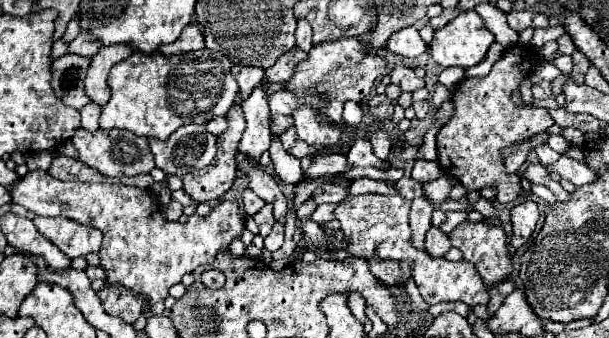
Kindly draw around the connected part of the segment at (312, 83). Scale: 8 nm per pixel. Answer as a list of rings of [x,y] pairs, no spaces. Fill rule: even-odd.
[[[340,38],[334,42],[320,42],[312,46],[312,50],[308,52],[308,58],[294,68],[284,88],[290,92],[296,92],[298,96],[308,92],[322,94],[322,98],[328,101],[324,108],[325,114],[332,120],[340,120],[344,102],[366,100],[368,94],[372,92],[374,82],[384,74],[384,70],[386,70],[386,60],[376,56],[374,52],[366,54],[358,38]]]

